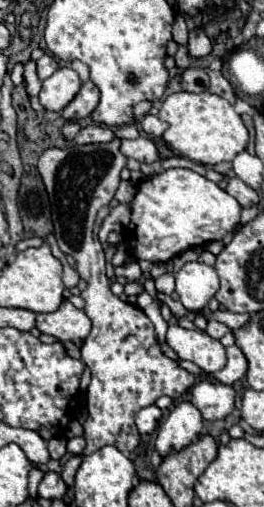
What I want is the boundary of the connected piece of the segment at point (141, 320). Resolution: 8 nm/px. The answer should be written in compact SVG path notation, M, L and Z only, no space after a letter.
M116 137L110 143L96 143L96 145L74 145L72 149L46 149L40 159L38 159L38 171L42 175L42 181L46 185L48 197L50 197L50 205L52 205L52 223L54 223L54 235L58 241L58 247L62 249L62 253L72 255L76 259L76 271L80 273L82 279L88 281L86 291L82 291L82 299L86 301L86 315L92 321L92 331L90 335L84 339L82 345L82 361L86 363L86 367L92 371L92 381L88 385L86 391L86 401L88 401L88 419L84 423L84 439L86 439L86 449L82 455L72 457L64 469L62 469L62 479L68 487L72 487L74 483L74 473L82 461L84 455L90 455L98 449L102 449L104 445L112 445L116 449L120 449L122 453L128 454L134 451L140 443L140 433L134 427L134 415L142 409L152 405L158 397L168 395L172 399L178 399L184 391L188 391L194 385L194 375L180 369L176 361L168 359L158 341L156 341L156 333L154 333L154 325L152 321L144 315L144 311L136 305L130 303L122 303L112 291L110 291L110 281L106 277L106 259L104 259L104 249L102 245L98 245L98 229L100 229L100 221L108 215L108 205L120 185L120 171L126 167L126 157L120 151L120 139Z

